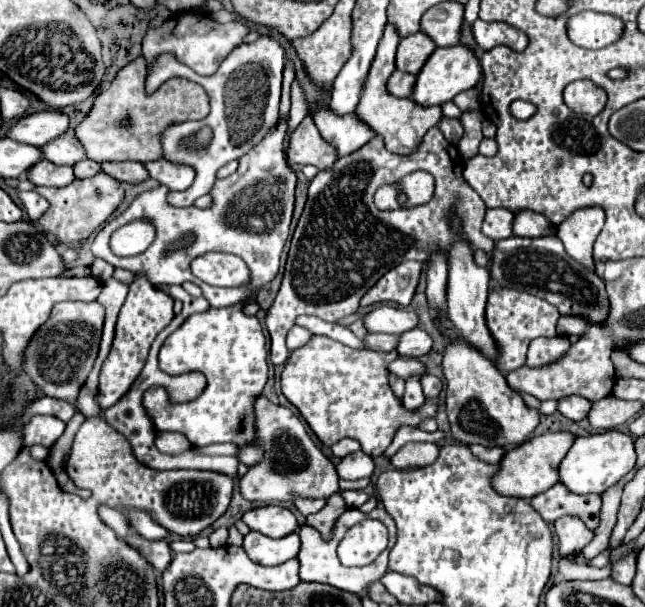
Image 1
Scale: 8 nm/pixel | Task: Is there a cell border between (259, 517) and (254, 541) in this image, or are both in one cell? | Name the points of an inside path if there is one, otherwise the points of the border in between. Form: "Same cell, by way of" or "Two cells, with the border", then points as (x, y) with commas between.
Two cells, with the border (251, 531), (261, 532), (262, 534), (269, 536), (270, 538), (283, 538), (286, 537), (288, 534), (295, 533), (295, 531), (299, 529)

